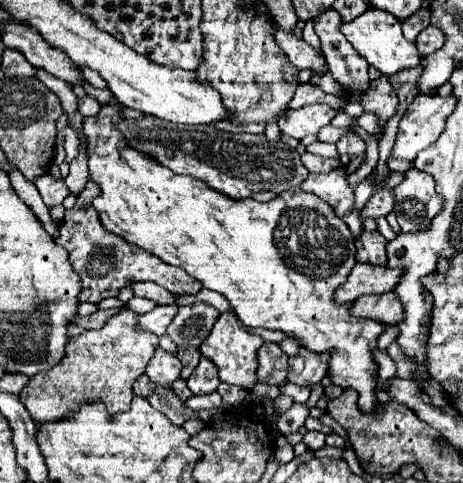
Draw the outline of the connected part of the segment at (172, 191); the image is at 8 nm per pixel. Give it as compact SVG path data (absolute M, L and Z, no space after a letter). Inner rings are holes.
M111 98L107 104L101 106L101 112L97 116L89 116L89 118L83 118L83 136L85 136L85 150L87 150L87 160L89 160L89 180L95 182L99 188L101 188L101 194L95 198L95 210L99 212L99 218L101 218L101 224L105 226L107 232L111 234L117 234L121 236L123 240L127 240L129 244L135 244L155 256L159 256L163 262L167 264L173 264L173 266L179 266L183 268L189 276L193 276L195 280L199 280L203 284L203 288L207 290L215 290L219 294L223 294L231 308L235 310L235 314L239 316L239 320L245 324L245 326L261 326L261 328L271 328L271 330L283 330L287 332L289 336L293 338L299 338L301 344L313 352L331 352L331 358L329 358L329 374L333 378L333 384L337 386L343 386L343 388L355 388L359 392L359 408L365 410L365 412L371 412L375 406L377 406L377 396L375 396L375 388L377 388L377 364L371 356L371 350L377 348L377 336L385 330L383 324L379 320L371 320L371 318L355 318L351 316L349 312L349 306L337 306L333 302L333 292L337 288L337 284L343 284L351 272L351 268L357 264L355 262L355 238L349 230L349 226L339 220L335 216L335 212L331 212L331 206L323 200L319 200L319 196L315 194L309 194L309 192L303 192L301 188L291 188L279 196L275 196L271 202L257 202L253 198L247 198L247 200L231 200L227 196L223 196L221 192L215 192L213 188L209 188L205 182L201 180L195 180L191 176L179 176L175 172L171 172L169 168L165 168L163 164L159 164L157 160L153 160L153 156L149 154L143 154L135 148L131 148L125 140L125 136L121 134L121 130L117 128L117 124L123 120L121 116L123 112L123 106Z

